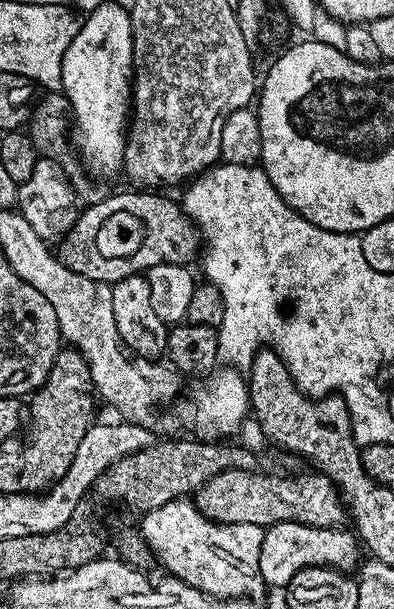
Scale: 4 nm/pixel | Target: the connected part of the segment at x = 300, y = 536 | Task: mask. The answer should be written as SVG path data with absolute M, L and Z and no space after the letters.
M279 522L267 527L260 549L261 578L269 587L284 588L295 574L307 566L331 566L334 570L355 571L361 561L362 546L351 529L344 529L335 526L307 526L297 522Z

